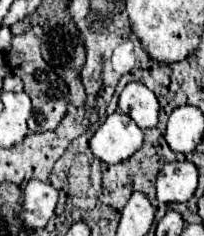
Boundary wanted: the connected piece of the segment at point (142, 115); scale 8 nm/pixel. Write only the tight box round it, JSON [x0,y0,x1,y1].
[118,83,158,131]

